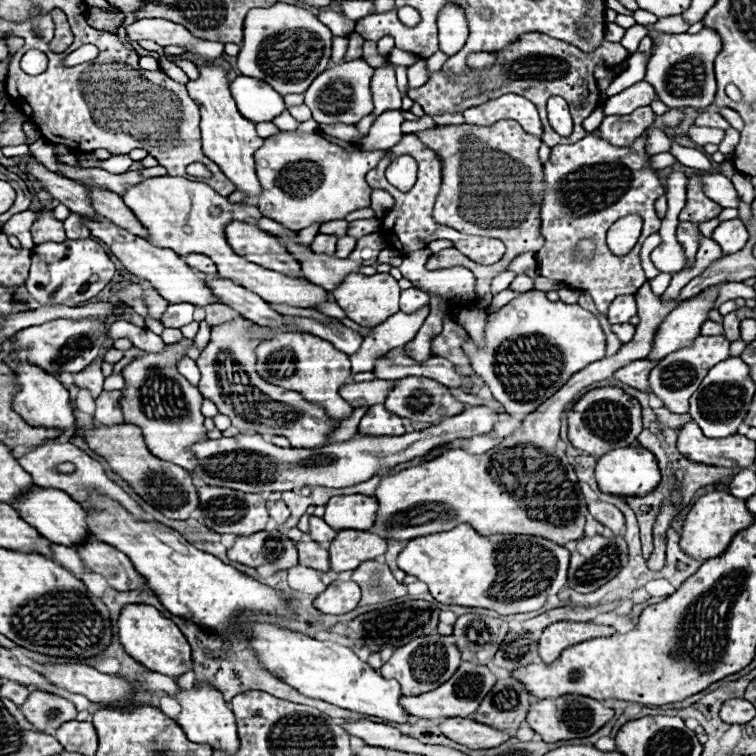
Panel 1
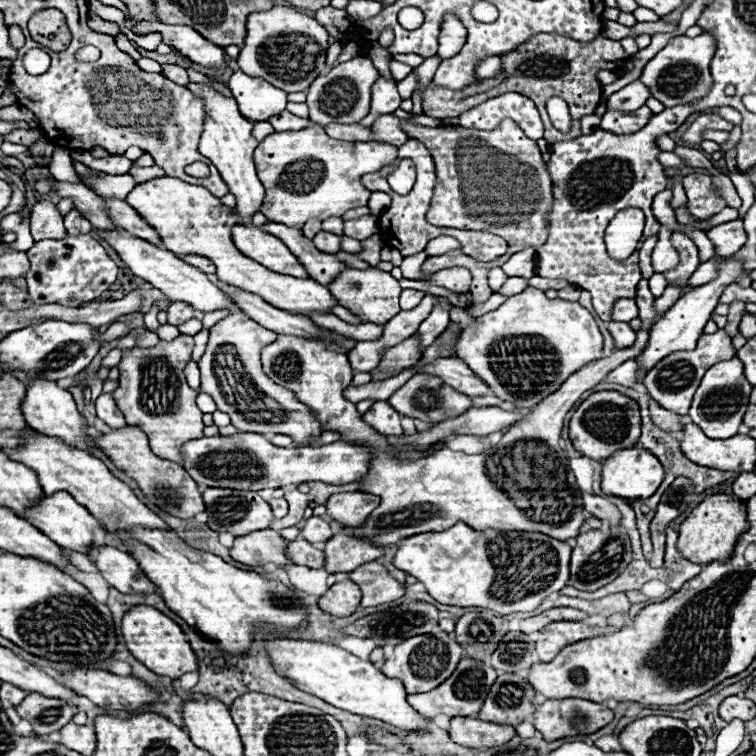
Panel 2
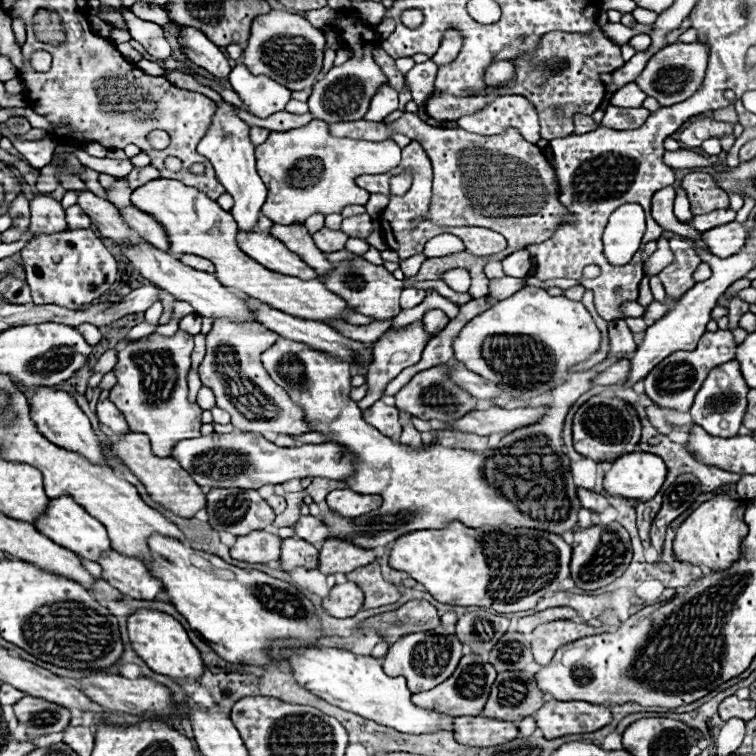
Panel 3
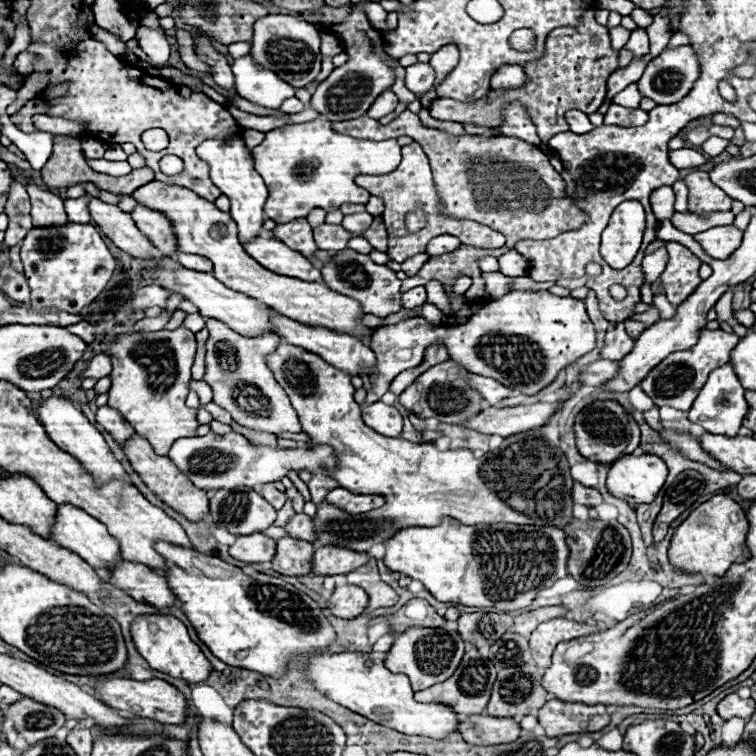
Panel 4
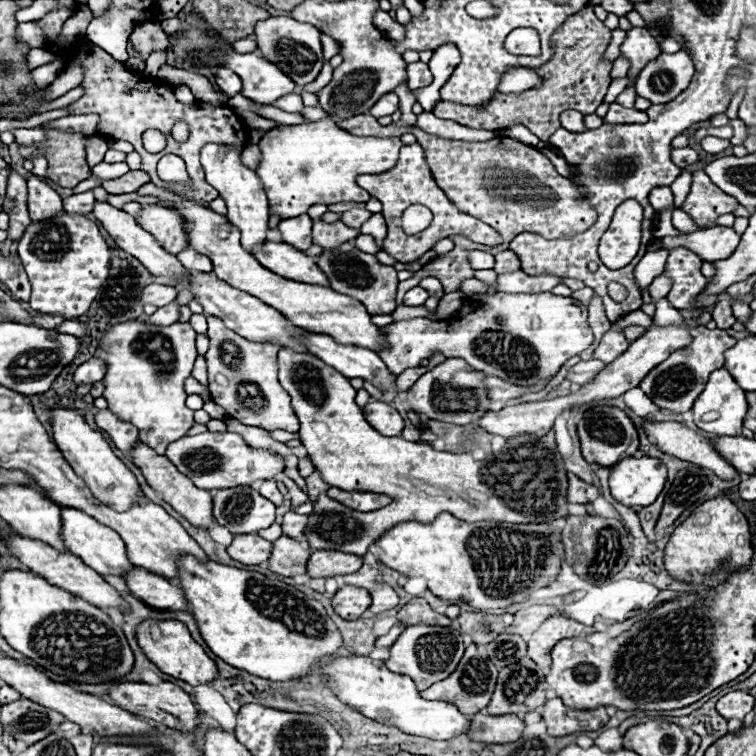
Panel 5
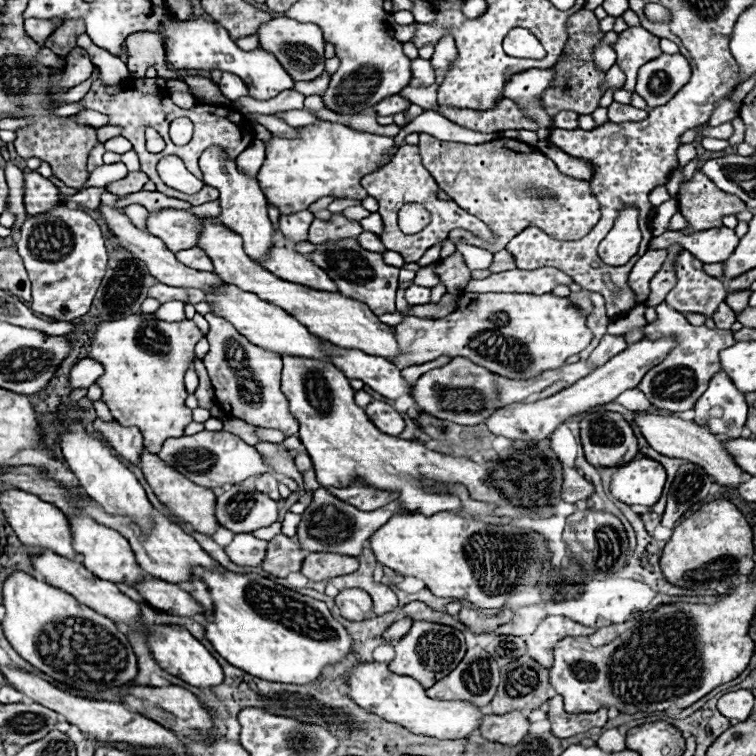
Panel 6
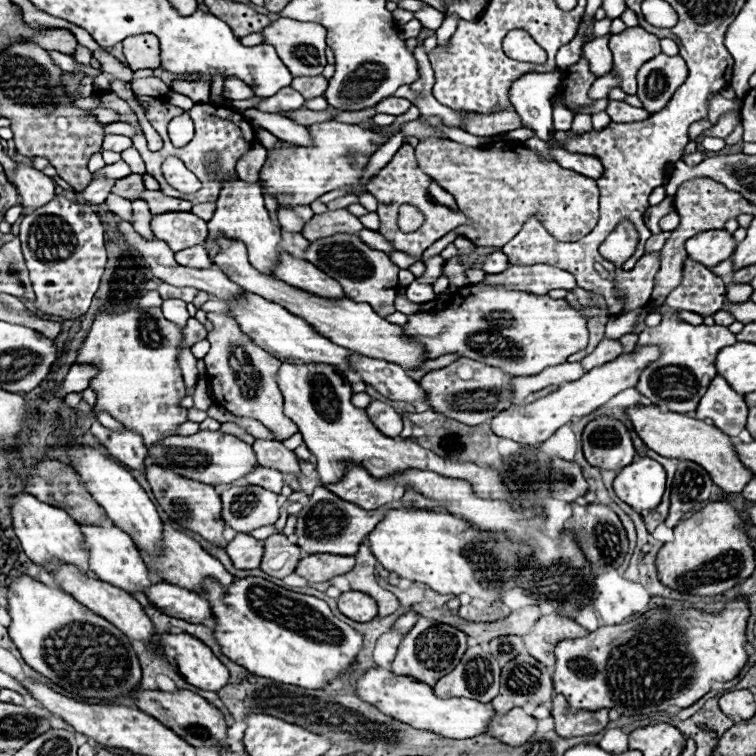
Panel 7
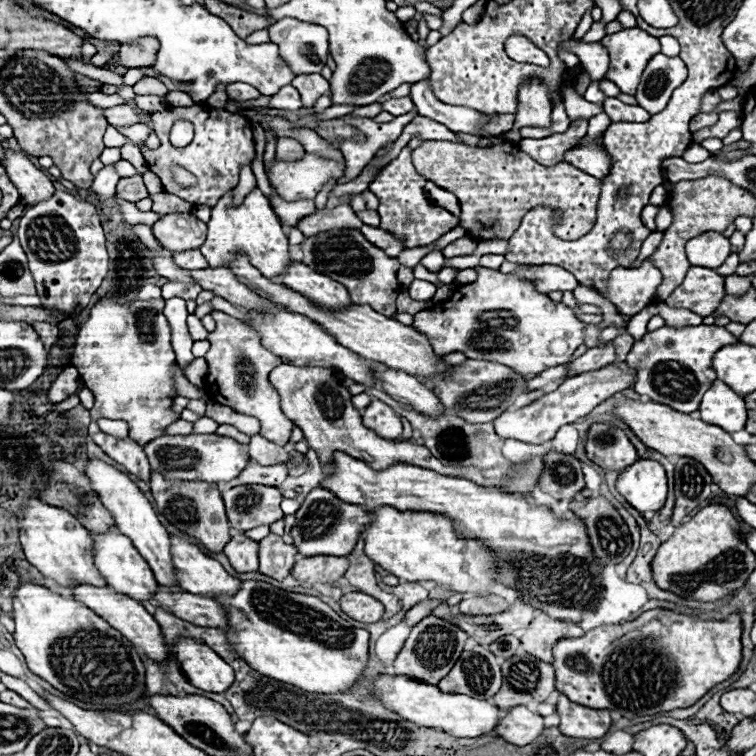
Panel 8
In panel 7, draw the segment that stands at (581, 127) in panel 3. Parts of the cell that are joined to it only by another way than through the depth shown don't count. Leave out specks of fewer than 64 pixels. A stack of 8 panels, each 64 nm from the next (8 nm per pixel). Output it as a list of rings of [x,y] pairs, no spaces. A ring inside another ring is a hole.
[[[554,104],[554,112],[552,112],[552,116],[554,116],[554,130],[556,130],[556,132],[566,132],[566,130],[570,130],[574,114],[572,114],[566,106],[562,106],[562,104]]]

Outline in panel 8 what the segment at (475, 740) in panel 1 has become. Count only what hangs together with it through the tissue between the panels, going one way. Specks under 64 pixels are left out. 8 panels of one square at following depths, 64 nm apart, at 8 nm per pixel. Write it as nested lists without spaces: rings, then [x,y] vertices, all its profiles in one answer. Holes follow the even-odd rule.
[[[514,706],[496,726],[498,736],[516,746],[526,746],[534,742],[542,734],[542,730],[546,730],[544,718],[528,710],[526,706]]]

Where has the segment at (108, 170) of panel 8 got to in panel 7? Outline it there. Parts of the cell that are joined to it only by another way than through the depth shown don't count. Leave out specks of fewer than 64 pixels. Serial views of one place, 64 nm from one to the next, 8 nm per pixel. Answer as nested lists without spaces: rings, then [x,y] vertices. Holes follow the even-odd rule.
[[[100,176],[100,178],[92,180],[92,184],[80,196],[86,202],[90,202],[90,204],[102,204],[106,200],[106,196],[110,194],[110,190],[112,190],[114,184],[116,184],[116,180],[106,178],[106,176]]]

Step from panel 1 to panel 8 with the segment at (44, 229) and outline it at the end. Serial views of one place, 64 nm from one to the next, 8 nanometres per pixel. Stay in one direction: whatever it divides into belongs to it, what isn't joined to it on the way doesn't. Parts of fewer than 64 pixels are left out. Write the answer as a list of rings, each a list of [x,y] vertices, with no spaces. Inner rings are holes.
[[[4,148],[2,164],[10,174],[10,180],[18,186],[20,198],[26,206],[32,206],[34,202],[42,202],[54,192],[50,178],[38,166],[34,166],[24,152]]]

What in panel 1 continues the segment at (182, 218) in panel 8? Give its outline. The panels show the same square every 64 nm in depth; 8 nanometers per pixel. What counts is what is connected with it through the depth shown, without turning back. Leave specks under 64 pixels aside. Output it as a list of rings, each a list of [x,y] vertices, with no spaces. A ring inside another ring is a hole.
[[[88,188],[88,190],[90,190],[90,196],[94,198],[94,210],[98,210],[98,214],[102,214],[104,218],[128,230],[134,236],[148,238],[148,230],[140,224],[140,220],[132,214],[132,210],[122,202],[118,194],[108,190],[96,190],[96,188]]]

